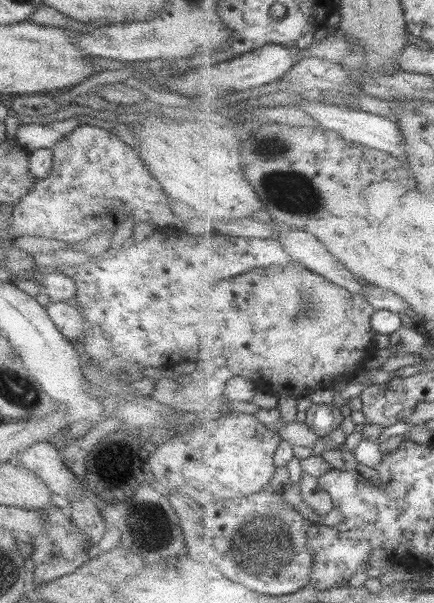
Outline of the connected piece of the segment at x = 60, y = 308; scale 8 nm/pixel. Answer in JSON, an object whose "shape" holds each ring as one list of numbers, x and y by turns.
{"shape":[[65,302,48,303,45,307,48,319,69,341,75,341,88,332,89,324,83,319,78,308]]}

